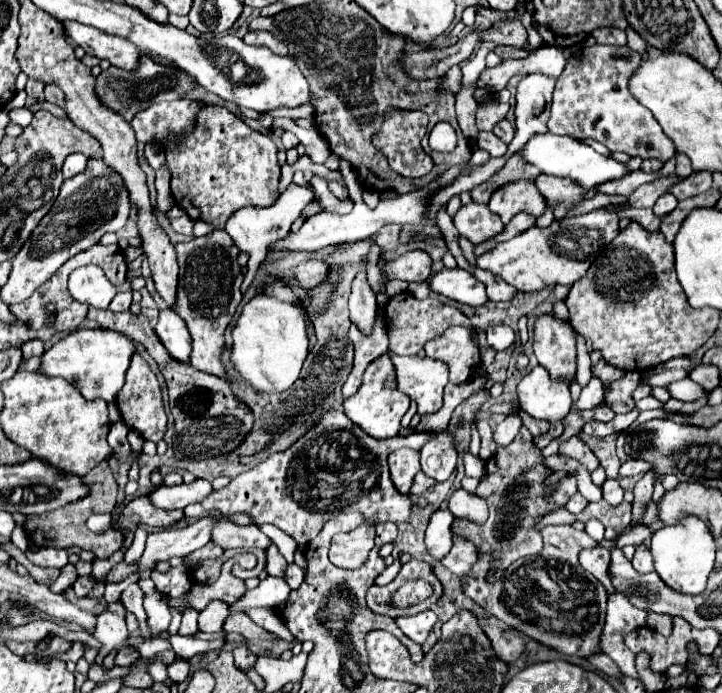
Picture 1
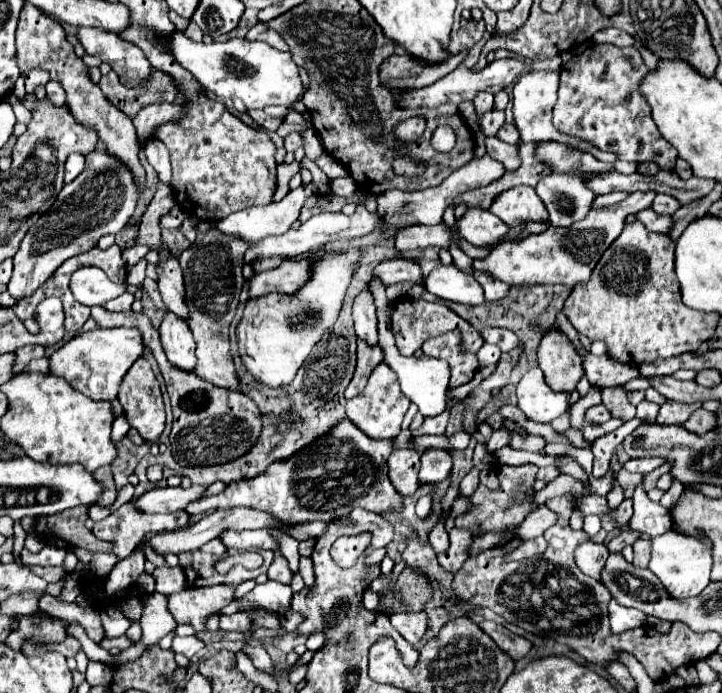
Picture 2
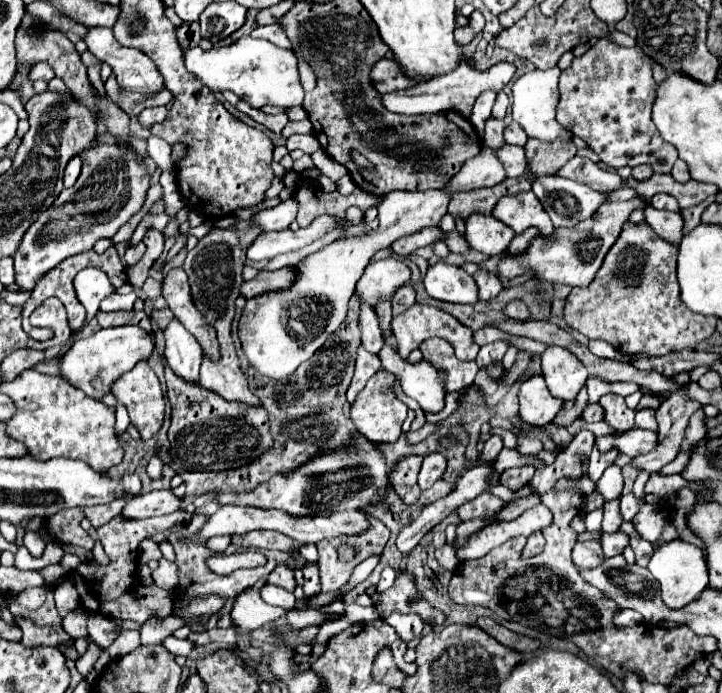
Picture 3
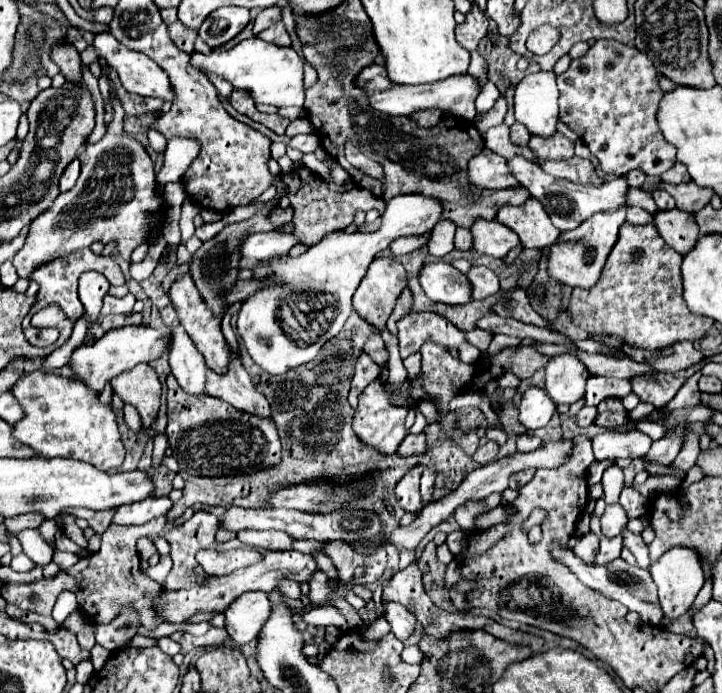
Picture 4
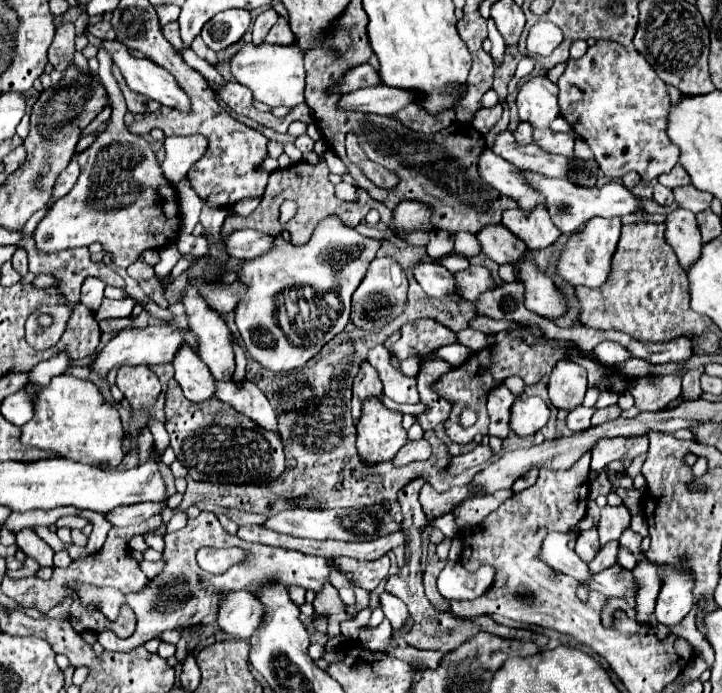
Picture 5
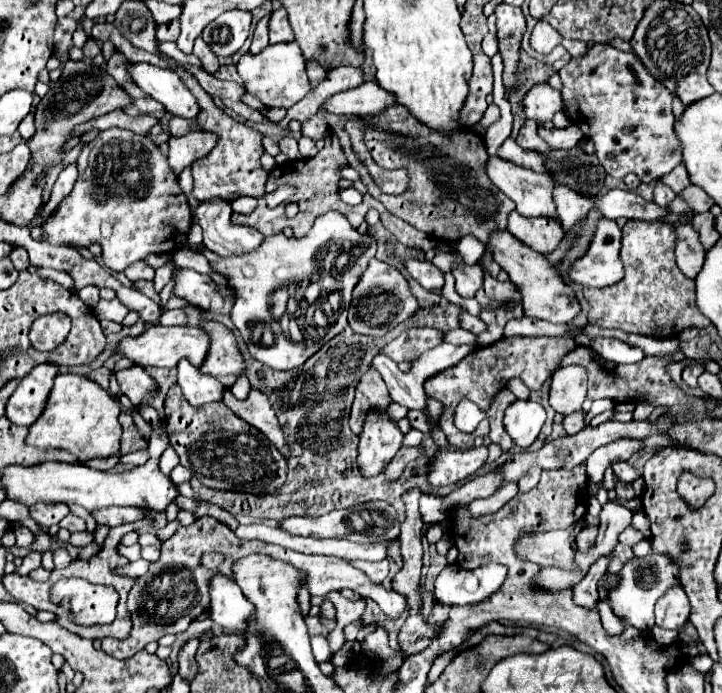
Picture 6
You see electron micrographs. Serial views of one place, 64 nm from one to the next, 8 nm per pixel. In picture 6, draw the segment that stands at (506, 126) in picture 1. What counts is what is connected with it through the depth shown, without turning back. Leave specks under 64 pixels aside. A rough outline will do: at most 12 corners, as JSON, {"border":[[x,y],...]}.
{"border":[[526,120],[516,142],[550,154],[548,144],[536,134],[538,124]]}

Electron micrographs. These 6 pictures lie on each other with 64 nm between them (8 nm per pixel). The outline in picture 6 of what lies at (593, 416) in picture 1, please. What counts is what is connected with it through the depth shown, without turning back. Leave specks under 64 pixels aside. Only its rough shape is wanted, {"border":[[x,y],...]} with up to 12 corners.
{"border":[[584,410],[564,418],[566,434],[576,434],[584,428]]}

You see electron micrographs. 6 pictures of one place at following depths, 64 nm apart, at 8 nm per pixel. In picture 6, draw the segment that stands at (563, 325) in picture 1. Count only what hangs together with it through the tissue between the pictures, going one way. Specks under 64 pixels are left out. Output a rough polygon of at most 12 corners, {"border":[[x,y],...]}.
{"border":[[558,368],[552,374],[550,406],[568,416],[586,398],[586,370]]}

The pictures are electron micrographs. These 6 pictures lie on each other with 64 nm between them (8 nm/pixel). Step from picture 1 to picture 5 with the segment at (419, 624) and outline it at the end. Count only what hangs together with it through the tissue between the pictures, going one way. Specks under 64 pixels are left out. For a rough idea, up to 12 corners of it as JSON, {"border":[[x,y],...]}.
{"border":[[388,592],[380,594],[384,616],[394,632],[408,624],[408,608]]}

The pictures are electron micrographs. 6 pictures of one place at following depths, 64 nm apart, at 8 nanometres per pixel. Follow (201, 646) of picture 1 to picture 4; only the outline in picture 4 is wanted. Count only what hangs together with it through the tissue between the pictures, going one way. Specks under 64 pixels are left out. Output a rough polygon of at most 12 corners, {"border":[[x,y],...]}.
{"border":[[162,637],[157,641],[160,649],[174,656],[181,650],[179,643],[170,637]]}

